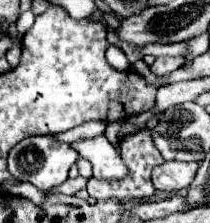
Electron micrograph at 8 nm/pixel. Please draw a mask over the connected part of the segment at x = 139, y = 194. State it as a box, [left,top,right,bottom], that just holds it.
[87,129,165,201]

